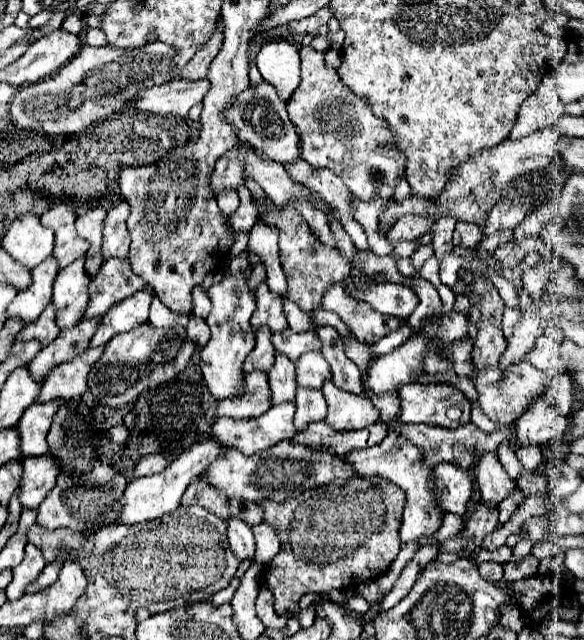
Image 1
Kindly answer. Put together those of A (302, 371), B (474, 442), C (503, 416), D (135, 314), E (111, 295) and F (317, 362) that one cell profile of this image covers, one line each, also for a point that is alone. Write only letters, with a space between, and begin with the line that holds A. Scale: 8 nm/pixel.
A F
B
C
D
E

